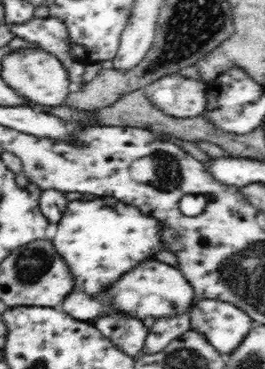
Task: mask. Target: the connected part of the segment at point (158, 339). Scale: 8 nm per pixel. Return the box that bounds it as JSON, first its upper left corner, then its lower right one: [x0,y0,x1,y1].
[142,312,190,352]

